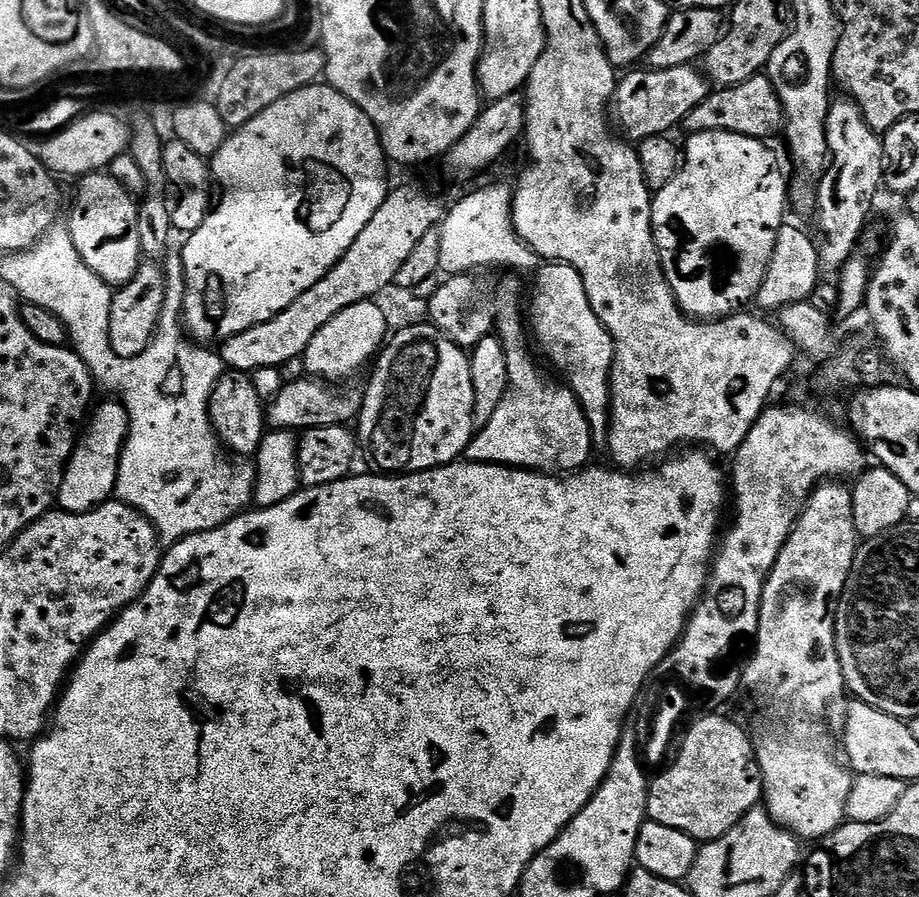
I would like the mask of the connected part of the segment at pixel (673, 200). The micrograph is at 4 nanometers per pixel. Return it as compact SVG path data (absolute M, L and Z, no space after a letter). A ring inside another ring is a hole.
M693 132L687 137L688 145L682 148L682 163L676 177L655 193L652 201L652 233L656 239L656 249L660 255L660 265L668 279L668 285L672 287L680 308L697 320L719 320L722 316L731 316L733 312L741 311L742 306L751 305L756 295L760 293L762 282L766 278L766 270L770 266L770 258L774 254L774 246L778 242L780 227L786 223L784 207L789 207L788 190L789 181L780 173L780 164L776 161L774 153L768 149L769 145L763 140L755 140L742 134L733 132Z

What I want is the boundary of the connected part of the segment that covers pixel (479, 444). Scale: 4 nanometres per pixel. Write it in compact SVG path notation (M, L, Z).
M504 280L500 284L494 328L506 354L508 389L490 422L473 435L466 456L477 464L507 464L509 468L527 468L545 474L579 472L591 461L588 459L594 451L592 427L567 383L547 376L536 365L528 349L530 336L525 321L524 324L520 321L519 292L520 284L516 280Z

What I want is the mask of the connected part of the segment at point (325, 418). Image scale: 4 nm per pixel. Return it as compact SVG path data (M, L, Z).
M305 378L298 382L284 384L278 398L267 401L267 423L273 429L297 434L306 428L334 426L335 424L351 425L359 417L360 407L364 404L364 388L348 387L352 386L337 387L335 383L319 378Z

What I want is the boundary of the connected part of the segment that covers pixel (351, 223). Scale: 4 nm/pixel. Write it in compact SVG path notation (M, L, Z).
M317 82L294 94L286 94L286 98L274 102L274 106L266 106L266 110L258 114L258 118L250 118L250 122L235 129L210 160L210 171L215 183L217 185L220 183L224 193L221 194L217 204L215 201L214 207L202 222L202 226L198 226L198 230L194 230L185 239L188 241L182 249L184 281L186 282L184 323L189 337L201 346L212 346L217 342L226 341L234 334L242 334L242 330L250 330L274 318L282 310L286 310L286 306L290 306L302 294L306 294L306 290L310 290L310 286L319 282L342 259L346 250L354 246L354 238L358 238L358 234L366 230L366 222L370 222L370 218L374 218L374 214L382 206L382 202L390 191L388 168L390 169L390 164L384 155L380 135L376 133L372 120L360 110L357 104L350 102L350 98L343 96L338 89L327 82Z

